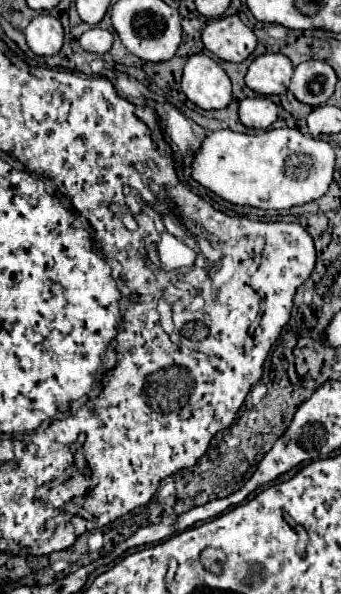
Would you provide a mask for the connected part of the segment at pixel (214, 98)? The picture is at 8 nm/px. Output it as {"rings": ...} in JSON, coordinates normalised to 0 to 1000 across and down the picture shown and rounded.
{"rings":[[[563,93],[534,126],[540,160],[592,184],[657,184],[680,170],[680,143],[663,120],[610,93]]]}

